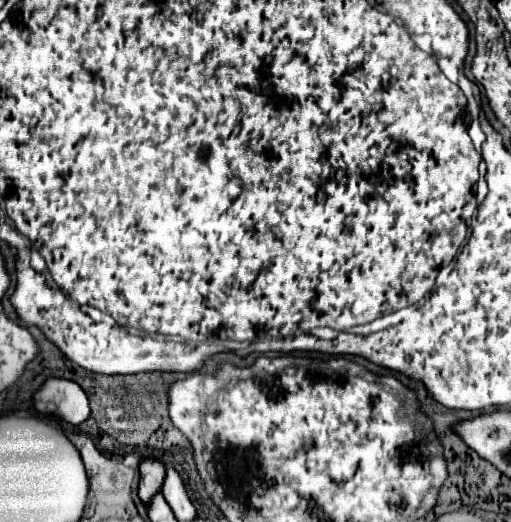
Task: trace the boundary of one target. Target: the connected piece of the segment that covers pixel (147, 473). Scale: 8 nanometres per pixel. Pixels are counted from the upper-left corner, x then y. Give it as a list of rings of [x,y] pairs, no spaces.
[[[143,458],[139,464],[139,472],[141,472],[141,480],[139,480],[139,498],[149,504],[151,496],[155,492],[161,492],[163,486],[163,478],[165,478],[165,466],[163,462],[155,460],[155,458]]]

